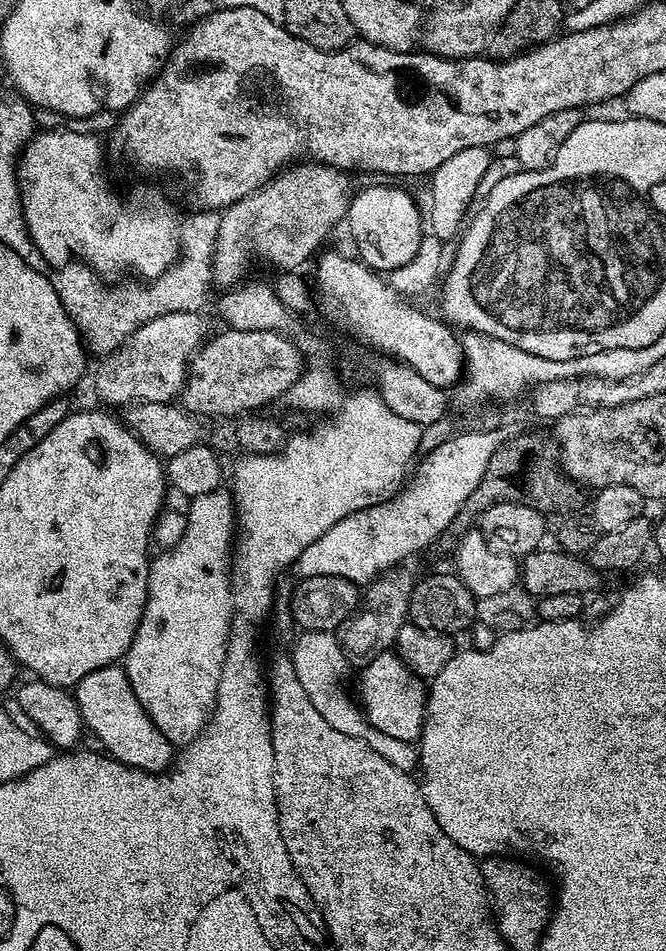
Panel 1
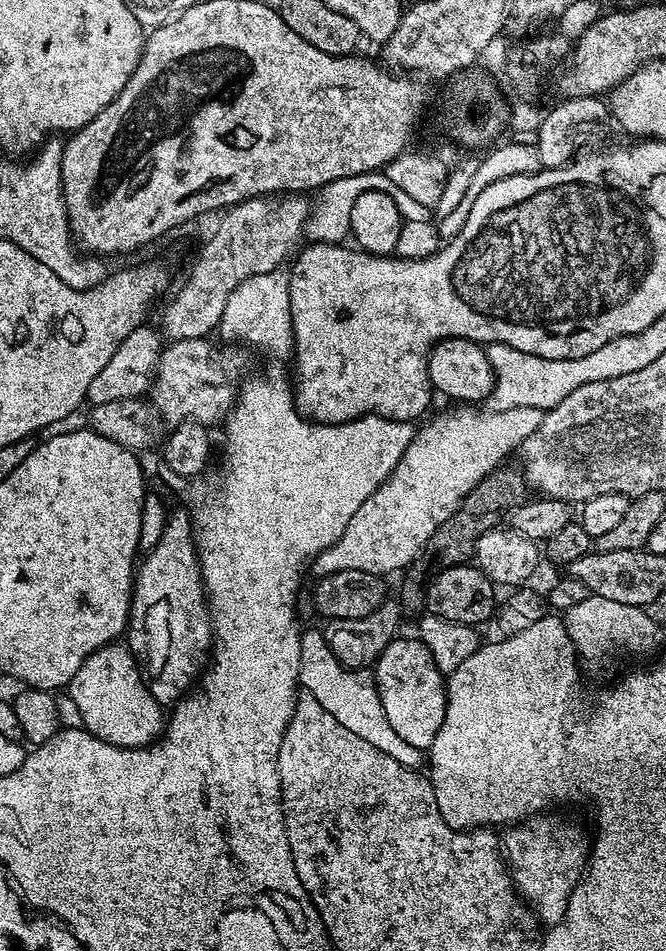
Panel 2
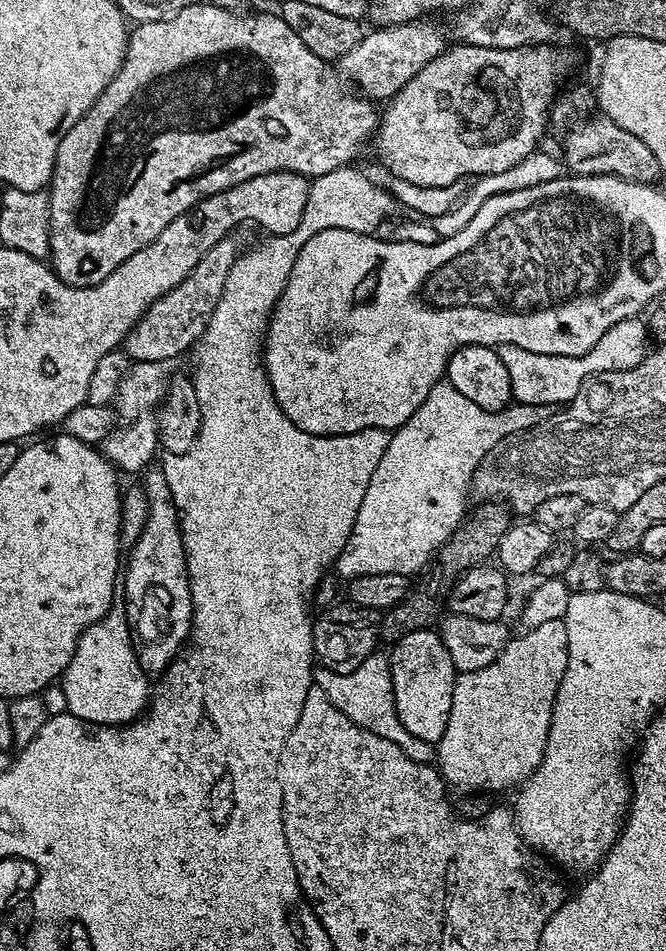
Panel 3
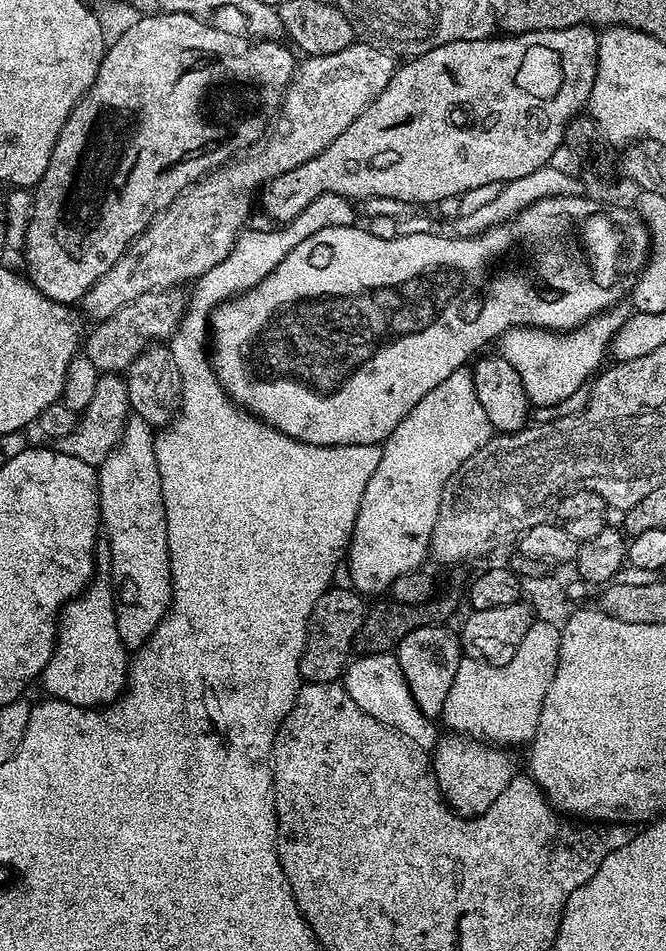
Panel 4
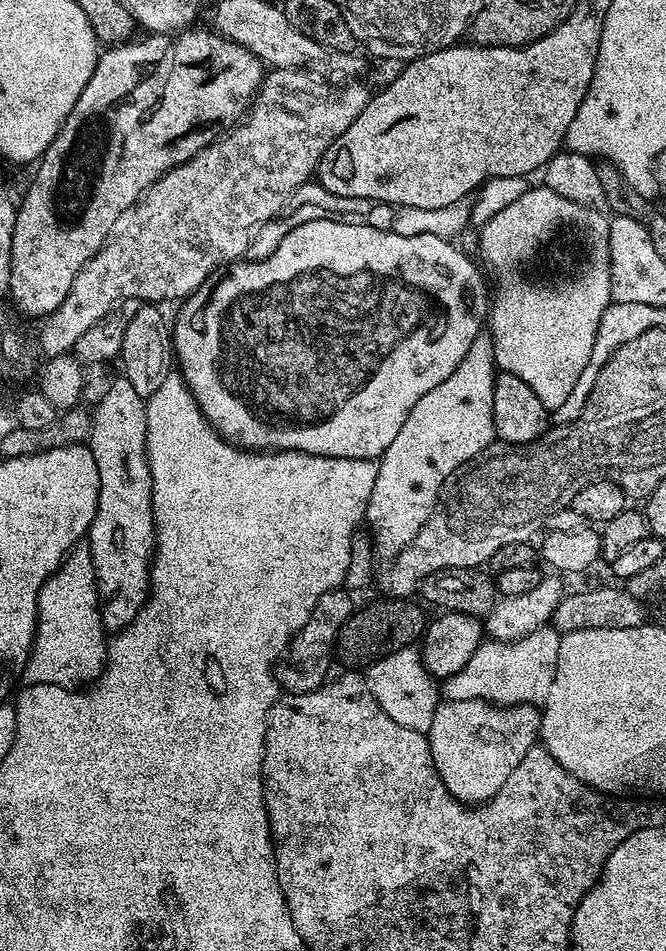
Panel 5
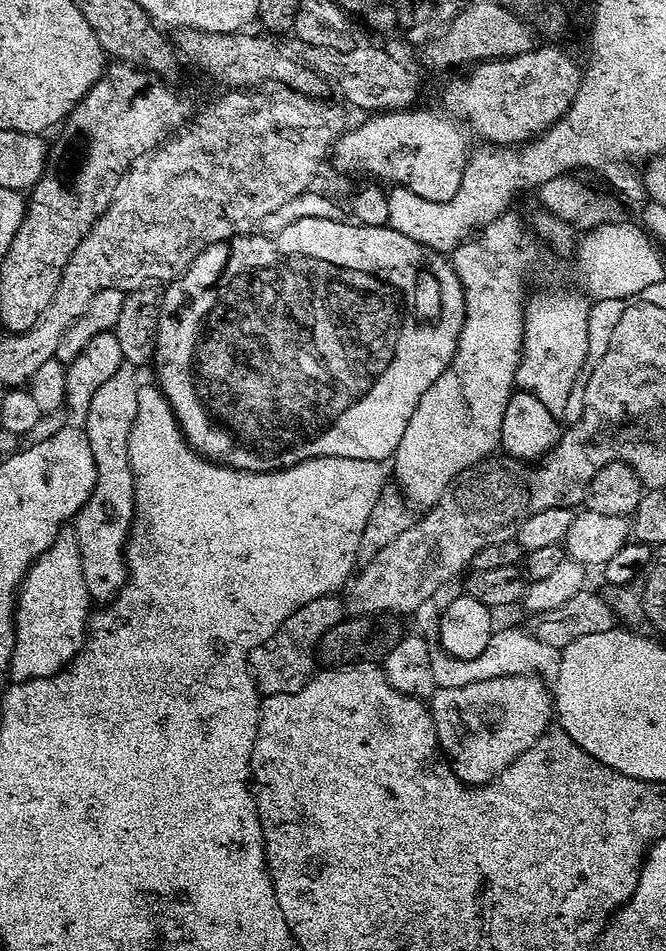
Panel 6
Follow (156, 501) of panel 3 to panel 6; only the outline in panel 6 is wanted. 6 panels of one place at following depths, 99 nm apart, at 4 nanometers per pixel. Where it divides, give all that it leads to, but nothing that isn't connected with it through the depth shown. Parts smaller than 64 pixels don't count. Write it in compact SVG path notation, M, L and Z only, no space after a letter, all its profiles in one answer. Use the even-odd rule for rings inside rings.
M124 362L120 369L108 382L99 386L89 408L88 437L90 450L94 450L94 466L96 467L96 485L90 498L82 506L74 521L78 550L82 550L82 578L86 578L86 590L93 601L111 602L128 582L128 563L124 561L124 547L128 544L128 535L132 529L132 519L136 513L134 502L134 474L130 470L130 454L128 443L130 432L134 426L134 414L138 414L138 390L140 384L136 380L137 369Z

